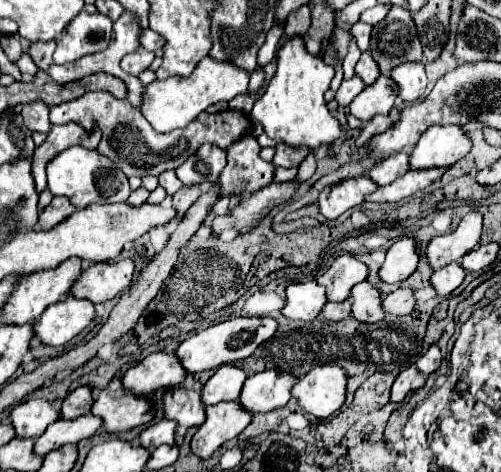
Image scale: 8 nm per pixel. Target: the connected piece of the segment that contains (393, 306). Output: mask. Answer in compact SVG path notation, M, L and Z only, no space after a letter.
M398 289L398 291L384 297L382 307L386 313L396 315L396 317L410 315L414 309L414 293L410 289Z

